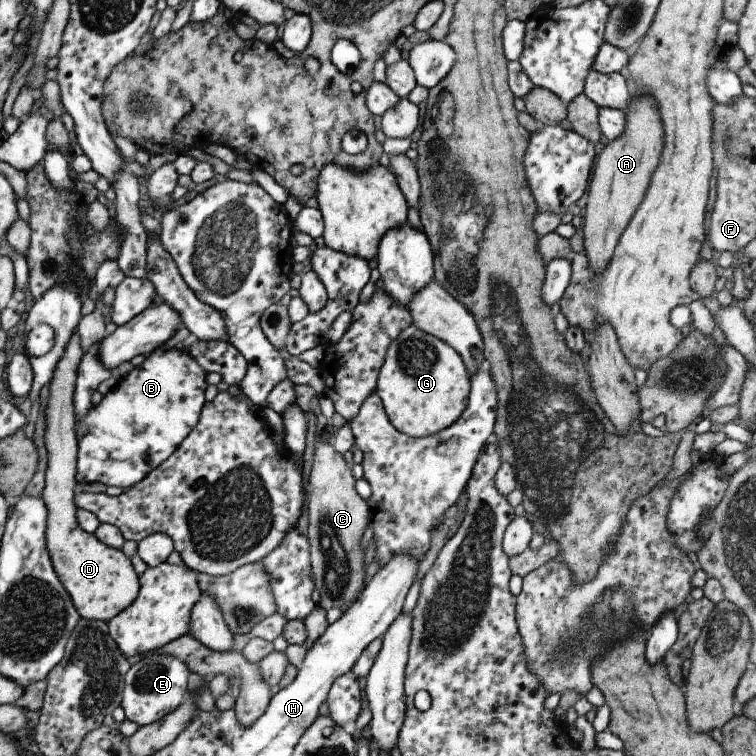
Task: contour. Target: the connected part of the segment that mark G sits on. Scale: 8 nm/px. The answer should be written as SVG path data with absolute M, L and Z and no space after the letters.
M413 322L388 343L382 366L377 374L374 394L380 399L385 417L401 433L409 437L427 437L450 426L464 410L469 380L459 356L446 343L418 330Z

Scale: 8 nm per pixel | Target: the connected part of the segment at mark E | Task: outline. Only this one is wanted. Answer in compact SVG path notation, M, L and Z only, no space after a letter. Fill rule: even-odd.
M159 652L143 655L130 663L130 668L124 675L123 691L120 707L126 720L139 727L149 725L170 714L187 694L187 677L190 671L176 657Z

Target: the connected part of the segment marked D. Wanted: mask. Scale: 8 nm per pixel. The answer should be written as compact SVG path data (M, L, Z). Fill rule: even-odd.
M76 332L66 343L60 362L57 362L51 381L48 383L49 395L44 416L46 417L46 426L44 431L44 446L47 452L46 472L44 475L44 490L40 498L44 501L46 515L45 545L48 551L53 571L63 586L66 594L71 600L79 617L104 621L107 623L114 618L119 612L127 609L137 597L139 591L138 577L133 571L131 562L127 559L120 549L113 549L103 545L93 534L87 534L77 526L75 516L75 506L72 499L74 496L73 488L76 481L74 480L76 472L76 435L74 432L74 411L72 408L73 388L76 380L76 369L82 358L82 351L78 344Z

